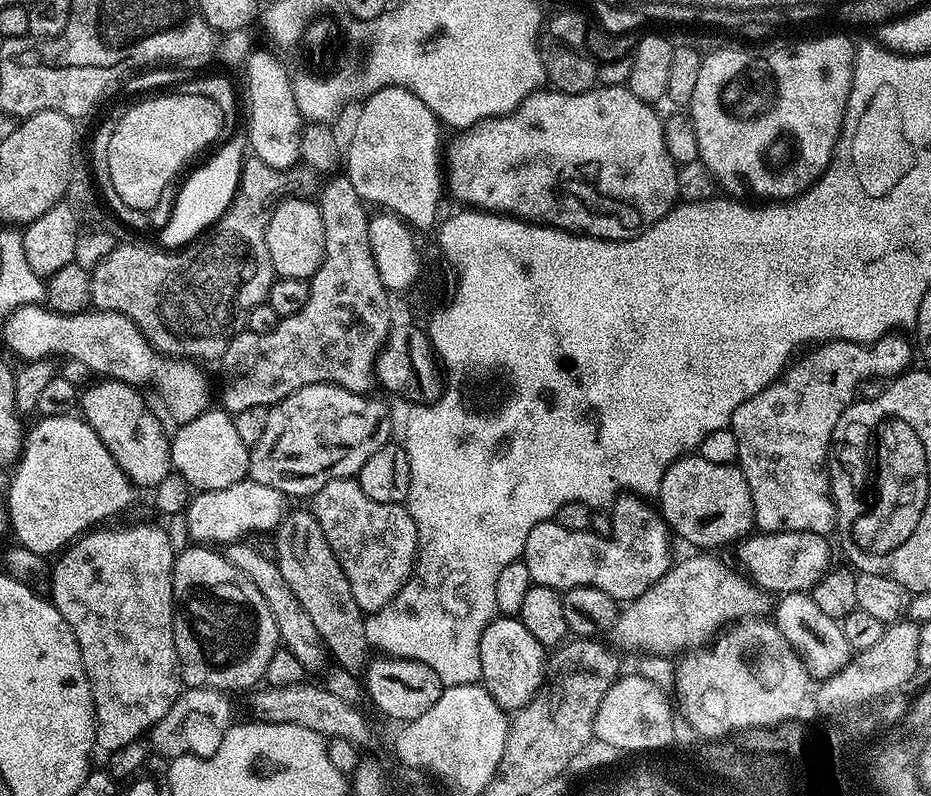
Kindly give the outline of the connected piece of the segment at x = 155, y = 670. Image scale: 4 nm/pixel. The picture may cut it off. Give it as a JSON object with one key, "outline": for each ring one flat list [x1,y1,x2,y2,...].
{"outline":[[152,524,100,531,89,531,59,553,60,561,50,568,50,599,74,630,96,712,95,747,107,754,140,740,143,732,145,735,170,710,182,691,172,629,172,567,178,552,172,549,171,538]]}

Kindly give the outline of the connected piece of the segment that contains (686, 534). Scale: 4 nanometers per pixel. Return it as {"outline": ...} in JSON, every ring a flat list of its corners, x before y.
{"outline":[[698,454,682,456,668,467,658,499,658,511,664,523,696,550,720,550,716,548,723,544,735,545,753,531,756,523,750,486,739,466,706,462]]}

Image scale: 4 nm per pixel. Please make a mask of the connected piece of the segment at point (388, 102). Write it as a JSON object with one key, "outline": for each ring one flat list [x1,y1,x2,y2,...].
{"outline":[[380,88,363,101,352,141,346,144,346,175,365,205,382,206,417,231,430,227,442,192,442,125,410,90]]}

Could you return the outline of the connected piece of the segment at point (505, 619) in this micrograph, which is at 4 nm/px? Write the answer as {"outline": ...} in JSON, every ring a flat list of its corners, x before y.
{"outline":[[500,616,494,618,482,630,482,638,480,639,480,661,482,662,482,674,480,680,484,685,484,689,494,698,494,702,505,713,515,713,517,708,524,708,534,698,534,694,539,690,540,685,544,682,544,669,546,667,546,648,545,645,538,642,538,638,534,638,534,634,530,634,530,630,526,630,526,626,522,626,519,618,510,616]]}

